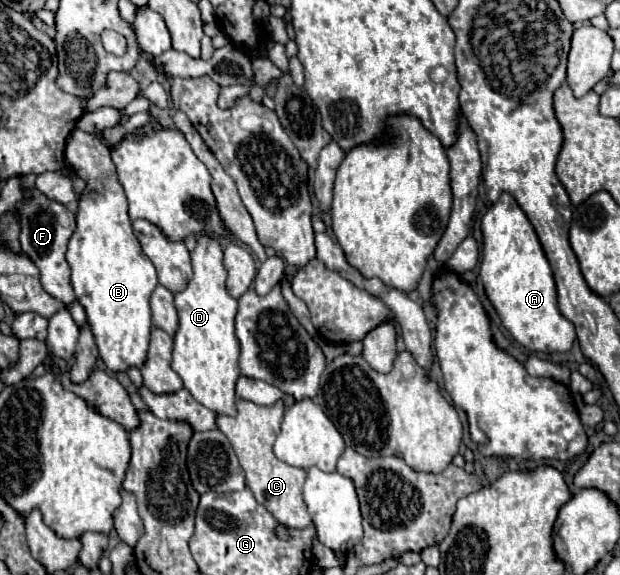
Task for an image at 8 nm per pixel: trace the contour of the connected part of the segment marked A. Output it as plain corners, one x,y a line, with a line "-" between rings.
503,193
501,199
489,207
481,221
481,231
483,250
478,279
483,283
485,295
495,307
503,327
529,351
569,351
575,341
575,327
559,313
557,289
549,261
533,225
509,193

